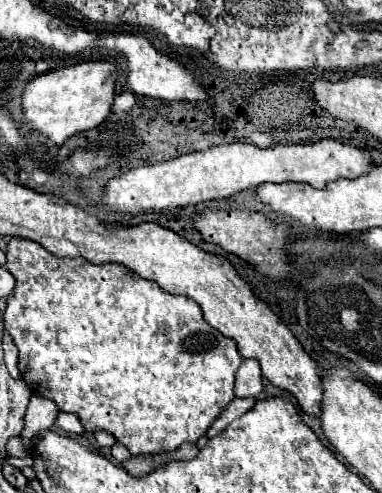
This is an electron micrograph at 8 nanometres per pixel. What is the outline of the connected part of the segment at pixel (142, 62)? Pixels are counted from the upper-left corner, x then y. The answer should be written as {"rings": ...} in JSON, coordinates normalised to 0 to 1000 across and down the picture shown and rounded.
{"rings":[[[309,69],[309,73],[288,73],[267,81],[272,97],[293,97],[309,101],[330,114],[335,122],[335,174],[351,191],[366,195],[398,195],[398,199],[419,199],[419,203],[539,203],[545,199],[545,183],[518,170],[508,162],[508,150],[471,130],[466,122],[419,110],[372,69]]]}

